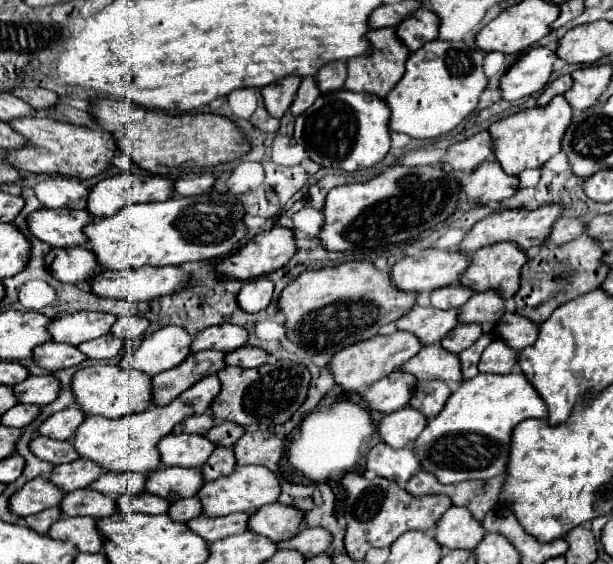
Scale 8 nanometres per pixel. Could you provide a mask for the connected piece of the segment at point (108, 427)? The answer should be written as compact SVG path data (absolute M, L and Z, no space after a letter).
M205 376L195 384L195 388L189 388L183 392L183 396L177 396L171 404L165 406L155 406L151 404L145 412L135 412L127 414L121 418L105 418L105 416L87 416L83 426L73 436L73 446L77 448L79 456L89 458L97 464L101 464L107 472L143 472L149 474L159 468L161 464L161 454L157 450L157 442L171 434L173 428L187 416L193 414L205 414L215 396L219 396L221 382L217 376Z

